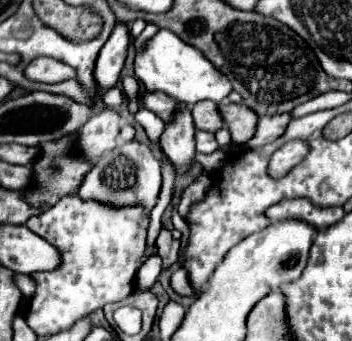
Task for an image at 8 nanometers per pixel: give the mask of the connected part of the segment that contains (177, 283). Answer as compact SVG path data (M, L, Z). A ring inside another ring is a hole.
M179 268L177 272L173 272L173 276L171 276L171 288L173 288L179 296L193 296L193 294L195 294L195 290L193 290L191 284L189 284L187 270L185 270L185 268Z

